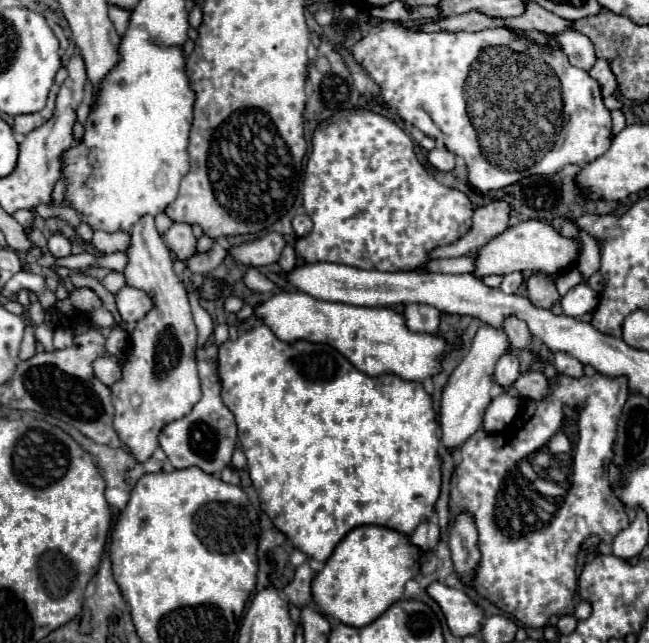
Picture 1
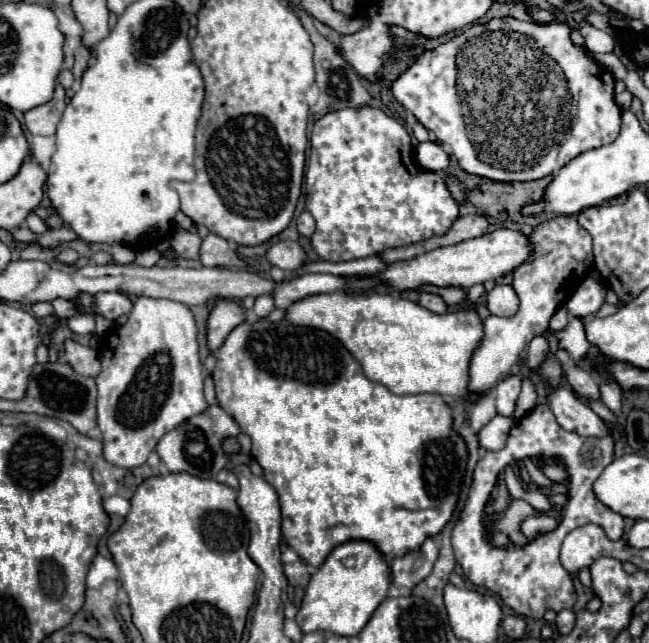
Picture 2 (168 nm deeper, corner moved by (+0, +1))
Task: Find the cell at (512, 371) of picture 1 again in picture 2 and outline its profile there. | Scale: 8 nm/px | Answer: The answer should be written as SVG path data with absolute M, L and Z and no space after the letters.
M508 375L498 381L498 385L494 389L494 397L496 397L496 409L500 415L512 417L514 401L520 393L520 383L522 383L520 375Z

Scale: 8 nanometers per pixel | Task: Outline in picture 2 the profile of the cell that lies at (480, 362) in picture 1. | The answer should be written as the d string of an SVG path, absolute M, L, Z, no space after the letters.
M558 215L540 223L530 235L534 247L534 261L524 263L514 269L512 287L520 297L520 309L514 317L486 317L484 319L484 337L474 349L468 369L468 393L470 395L488 395L496 383L510 371L514 371L524 347L528 347L534 335L544 335L550 341L552 351L558 351L556 339L546 333L548 321L562 305L576 285L584 281L592 269L592 237L578 225L572 215Z

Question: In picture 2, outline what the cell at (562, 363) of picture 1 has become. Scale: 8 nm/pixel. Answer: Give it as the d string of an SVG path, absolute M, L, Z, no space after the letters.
M568 367L566 369L566 379L568 383L572 385L572 389L576 393L580 393L582 397L588 397L588 399L600 399L600 391L598 391L598 383L594 381L592 373L582 369L582 367Z

